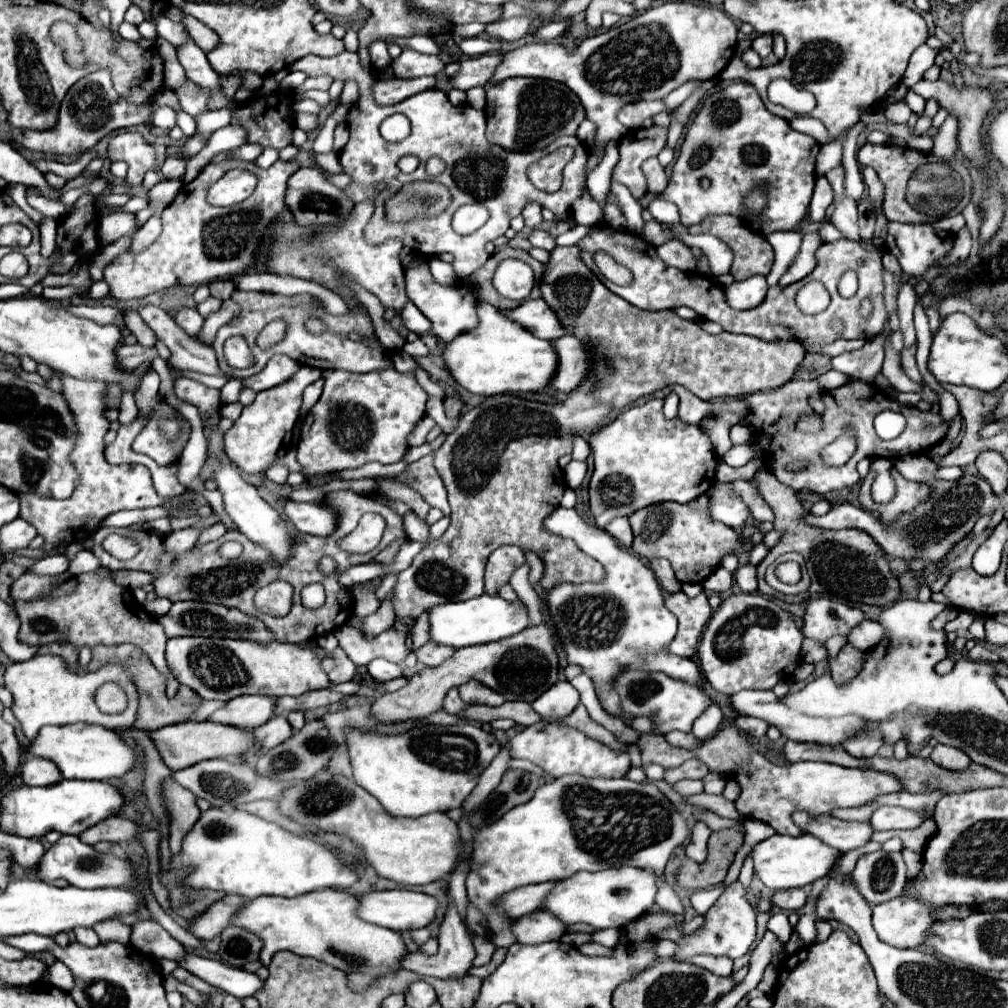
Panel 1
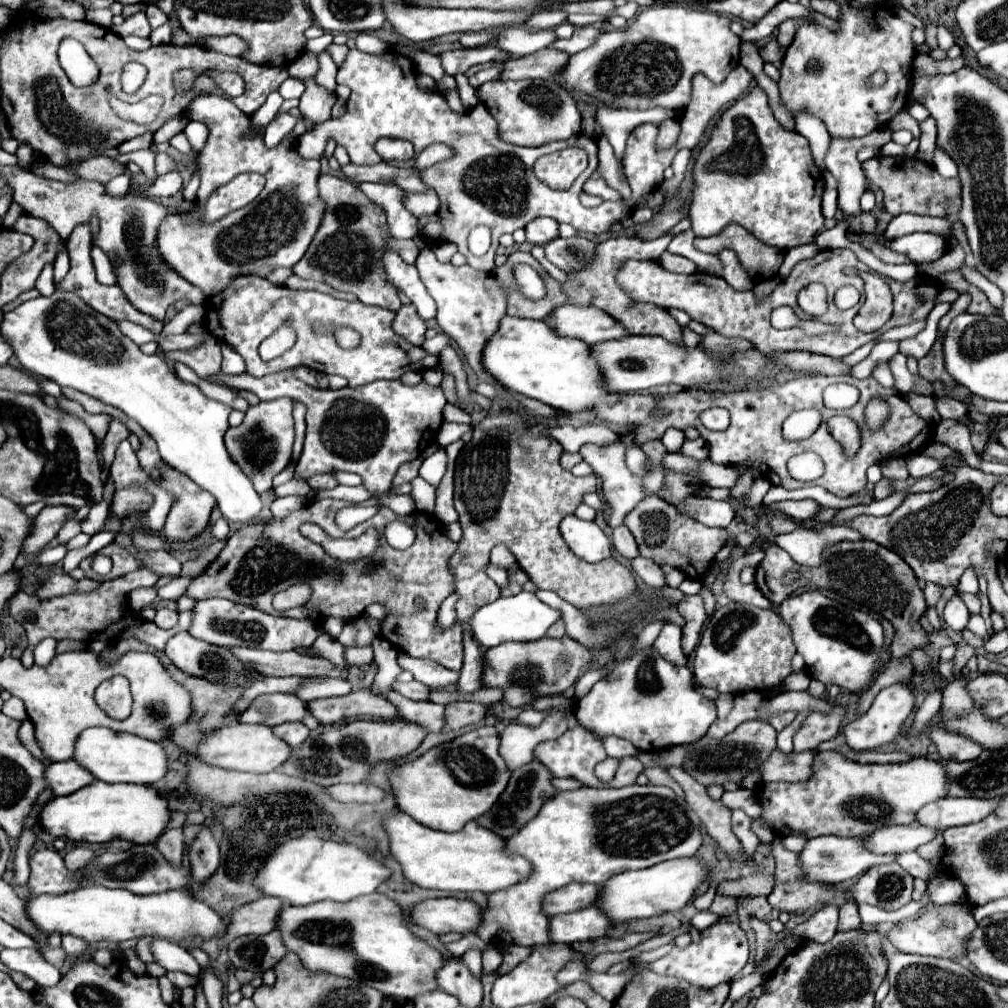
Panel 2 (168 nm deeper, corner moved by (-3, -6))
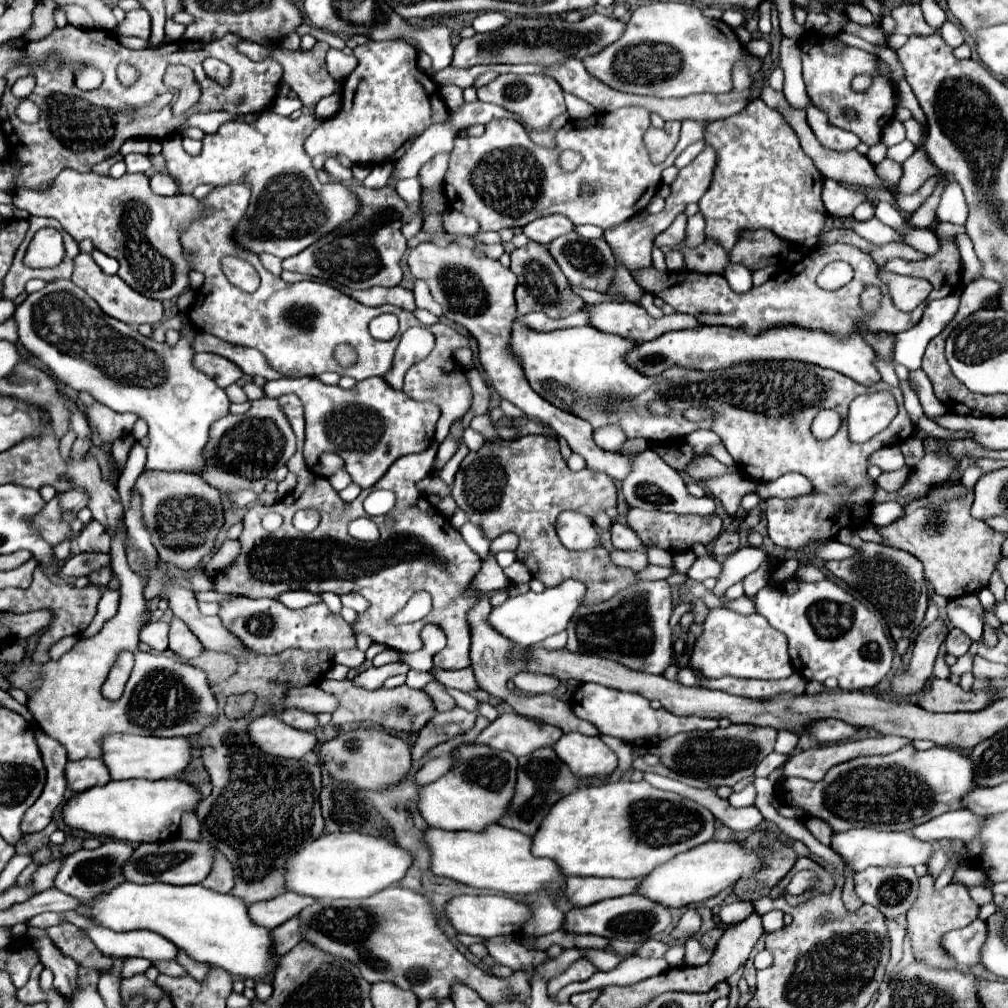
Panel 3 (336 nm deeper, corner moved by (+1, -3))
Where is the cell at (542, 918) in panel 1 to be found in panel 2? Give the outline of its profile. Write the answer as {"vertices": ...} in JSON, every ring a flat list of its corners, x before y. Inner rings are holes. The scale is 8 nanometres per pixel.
{"vertices":[[587,907,569,915,551,917,549,923,549,937,553,943,575,943,575,941,589,941,597,937,607,937,613,929,613,923,599,913,597,907]]}

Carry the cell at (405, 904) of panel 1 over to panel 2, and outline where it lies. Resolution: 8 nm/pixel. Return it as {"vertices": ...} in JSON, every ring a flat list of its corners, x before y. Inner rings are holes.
{"vertices":[[427,899,427,901,421,901,417,903,413,909,411,909,411,921,415,925,421,925,437,935,443,935,443,933,473,933,477,931,479,923,481,923,481,911,475,903,471,901,463,901,463,899]]}

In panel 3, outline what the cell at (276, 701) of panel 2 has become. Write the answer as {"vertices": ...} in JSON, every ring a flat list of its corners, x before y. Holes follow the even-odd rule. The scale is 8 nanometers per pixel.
{"vertices":[[317,684,311,686,303,686,303,688,289,688,283,706,295,706,301,710,309,710,309,712,333,712,337,710,337,698,333,694,323,692]]}

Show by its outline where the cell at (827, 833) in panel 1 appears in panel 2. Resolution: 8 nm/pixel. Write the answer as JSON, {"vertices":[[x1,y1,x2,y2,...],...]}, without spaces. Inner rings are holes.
{"vertices":[[909,823,909,825,881,827,881,831,873,831,873,835,863,835,859,839,865,839,865,847,869,847,869,851,883,855,883,853,915,851,919,845,931,841,935,835,937,829,929,829,919,823]]}

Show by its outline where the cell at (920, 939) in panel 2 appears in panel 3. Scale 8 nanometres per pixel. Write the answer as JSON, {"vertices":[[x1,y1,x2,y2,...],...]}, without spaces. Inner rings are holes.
{"vertices":[[975,920,967,928,947,932,943,936,943,948,955,958,957,964,973,966,981,962,981,948,985,944,987,924,983,920]]}

